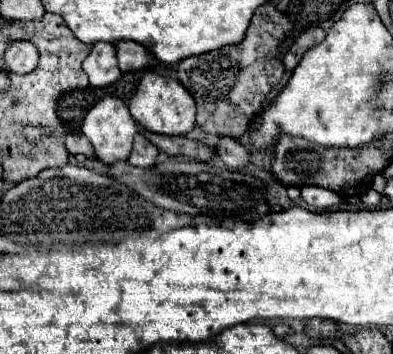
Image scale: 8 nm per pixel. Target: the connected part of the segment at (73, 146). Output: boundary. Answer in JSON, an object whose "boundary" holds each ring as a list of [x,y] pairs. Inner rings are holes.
{"boundary":[[[68,133],[64,135],[64,145],[68,149],[70,155],[76,155],[76,153],[84,153],[88,159],[94,161],[94,151],[90,147],[90,143],[86,143],[86,137],[84,135],[74,135],[74,133]]]}

